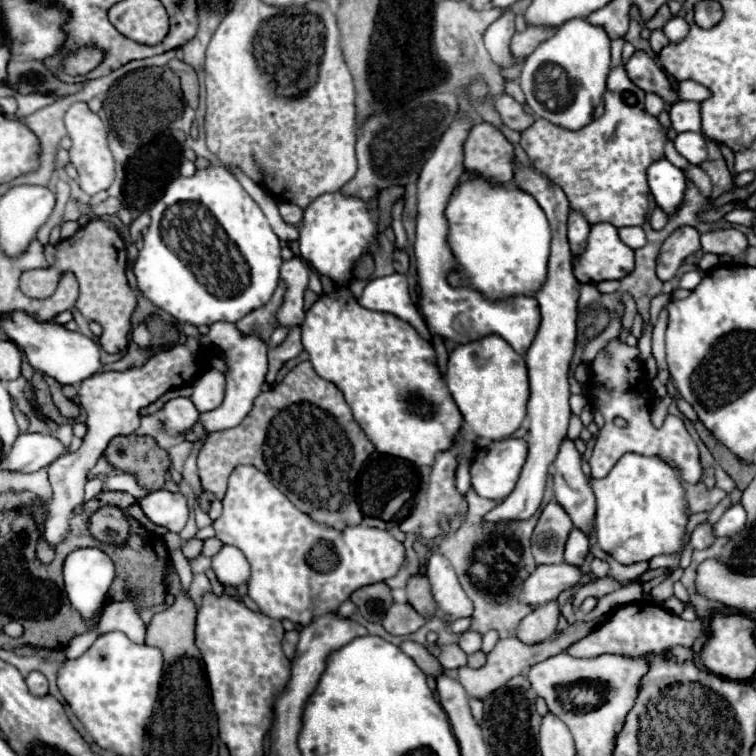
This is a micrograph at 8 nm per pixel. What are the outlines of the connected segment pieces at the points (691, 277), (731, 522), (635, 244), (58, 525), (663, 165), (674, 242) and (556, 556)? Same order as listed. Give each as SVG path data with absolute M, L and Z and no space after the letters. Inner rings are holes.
M691 270L691 272L687 272L687 274L681 276L679 288L691 290L691 288L695 288L695 286L701 282L701 278L703 278L703 272L701 272L701 270Z
M739 504L731 506L713 526L713 536L733 536L735 532L739 532L739 528L743 528L745 518L747 518L747 514L745 514L743 506L739 506Z
M627 226L627 228L619 228L617 232L619 232L619 238L621 238L629 248L633 248L633 250L645 246L645 242L647 242L643 228L637 228L637 226L631 228L631 226Z
M215 322L215 324L211 324L207 334L199 334L197 338L187 338L185 344L173 346L171 348L171 354L155 354L143 366L133 366L133 368L127 368L123 372L99 372L99 374L95 374L95 376L91 376L91 378L87 378L87 380L81 382L81 388L79 388L79 404L87 412L87 420L85 420L85 424L87 424L87 436L83 438L83 446L77 452L69 454L69 456L61 456L61 458L57 458L49 466L49 482L53 486L53 498L45 504L47 518L45 518L43 538L51 546L59 544L63 540L63 536L69 532L69 516L83 502L83 486L87 482L87 472L103 456L103 450L107 448L107 444L111 442L111 438L121 436L121 434L133 434L139 428L139 420L141 420L139 408L149 406L159 396L163 396L167 390L175 390L175 388L179 388L183 384L185 386L191 386L195 382L195 378L207 368L207 356L219 356L227 364L227 368L225 368L225 380L227 380L227 384L225 384L225 398L223 398L223 402L217 406L217 410L211 410L207 414L201 414L203 428L207 432L219 432L219 430L227 430L227 428L237 426L249 414L255 398L259 396L259 392L263 388L265 374L267 374L267 344L265 344L265 340L259 334L247 334L245 336L231 322Z
M659 158L647 168L647 178L659 208L663 208L667 214L673 214L685 196L687 178L683 170L673 166L667 158Z
M693 226L677 228L661 246L661 252L657 258L657 276L661 280L673 278L679 266L683 264L683 260L699 250L701 250L699 232Z
M551 500L543 508L539 522L531 536L535 562L537 564L561 564L565 540L571 528L573 528L573 522L569 514L555 500Z

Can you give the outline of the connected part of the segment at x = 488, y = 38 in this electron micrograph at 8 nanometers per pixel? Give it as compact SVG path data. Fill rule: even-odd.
M503 12L503 16L495 20L485 32L485 46L491 54L491 60L499 68L511 68L517 64L515 56L509 52L513 34L515 34L515 14L513 12Z

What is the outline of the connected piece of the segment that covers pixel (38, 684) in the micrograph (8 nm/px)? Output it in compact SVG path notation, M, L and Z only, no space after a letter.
M31 672L27 678L25 678L27 686L29 686L29 692L35 694L35 696L45 696L47 690L49 690L49 684L47 684L47 678L41 674L41 672Z

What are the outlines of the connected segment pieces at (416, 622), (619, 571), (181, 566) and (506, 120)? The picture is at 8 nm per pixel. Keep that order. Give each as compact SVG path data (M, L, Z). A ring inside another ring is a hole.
M393 602L391 608L387 610L385 618L383 618L383 628L391 634L413 634L415 630L419 630L425 624L425 616L417 614L415 608L411 604L401 604L401 602Z
M609 558L611 576L617 578L619 582L635 582L635 580L639 580L641 574L647 570L647 563L643 561L631 564L631 566L623 566L623 564L619 564L619 562L615 562L615 560Z
M182 549L170 552L170 559L177 570L183 591L187 592L193 580L193 573L188 560L182 554Z
M509 94L497 96L495 108L497 108L497 112L501 114L503 124L509 126L511 130L523 132L523 130L527 130L527 128L535 122L535 118L529 116L529 114L523 110L523 106L521 106L519 102L515 102Z

